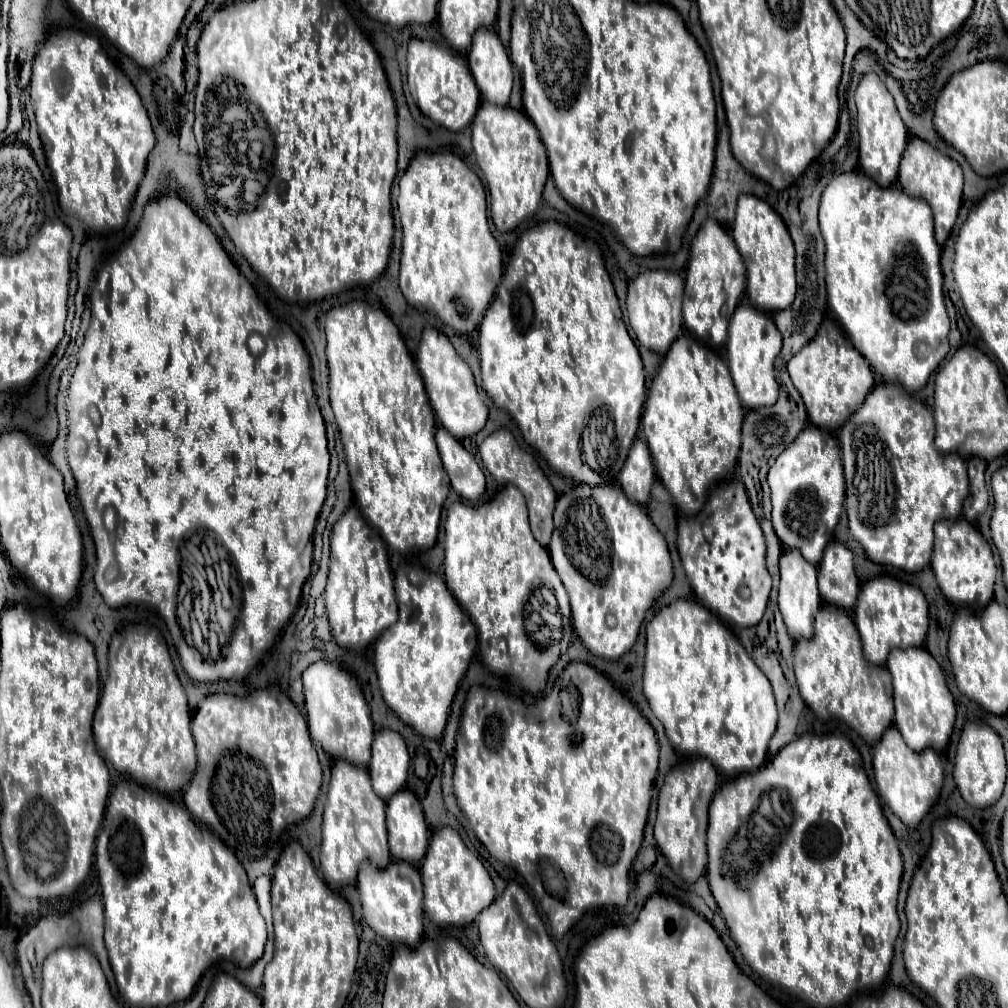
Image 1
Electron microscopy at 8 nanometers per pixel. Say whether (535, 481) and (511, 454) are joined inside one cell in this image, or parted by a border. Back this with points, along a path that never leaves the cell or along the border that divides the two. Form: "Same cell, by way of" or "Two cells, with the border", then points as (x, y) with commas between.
Same cell, by way of (527, 465)

